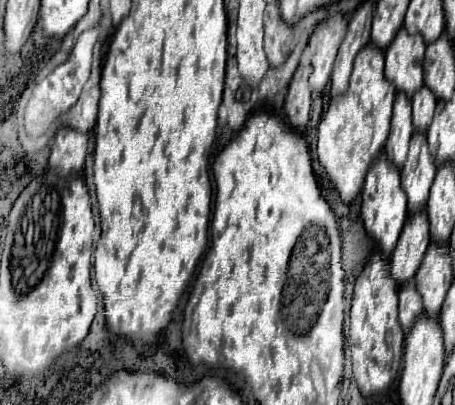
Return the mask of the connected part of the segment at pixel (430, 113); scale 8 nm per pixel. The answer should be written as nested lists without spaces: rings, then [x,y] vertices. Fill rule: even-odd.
[[[424,86],[412,96],[412,118],[414,118],[414,130],[426,134],[430,128],[430,122],[434,118],[434,106],[436,106],[436,96]]]

